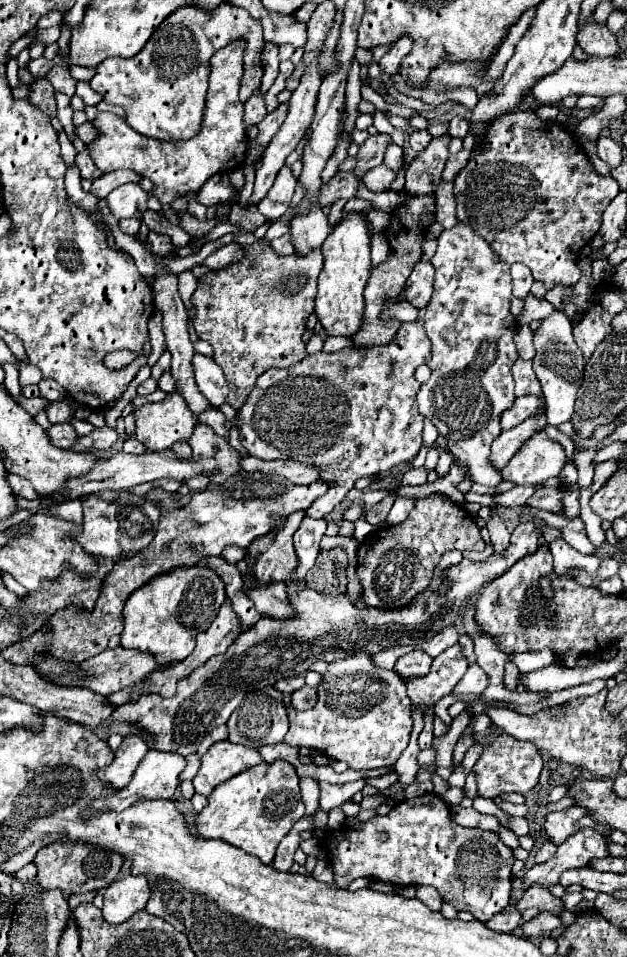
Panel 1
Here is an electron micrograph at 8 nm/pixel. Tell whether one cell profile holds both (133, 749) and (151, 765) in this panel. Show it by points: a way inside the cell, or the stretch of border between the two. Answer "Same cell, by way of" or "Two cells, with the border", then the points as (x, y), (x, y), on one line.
Two cells, with the border (118, 790), (124, 789), (127, 787), (128, 782), (131, 782), (136, 768), (150, 751), (151, 747)

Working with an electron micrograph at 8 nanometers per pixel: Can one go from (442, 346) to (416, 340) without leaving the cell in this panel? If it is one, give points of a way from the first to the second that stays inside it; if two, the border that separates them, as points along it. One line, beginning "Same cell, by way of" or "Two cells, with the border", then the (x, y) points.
Two cells, with the border (420, 316), (423, 320), (427, 337), (431, 340), (432, 343), (432, 357), (428, 364)

